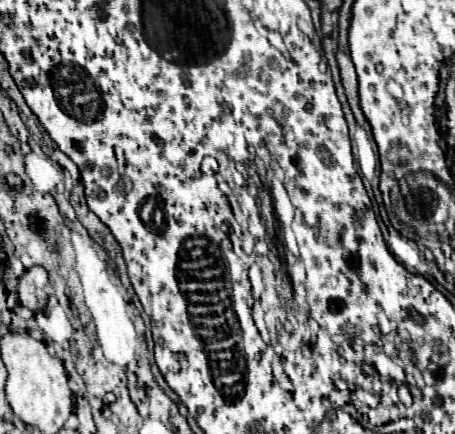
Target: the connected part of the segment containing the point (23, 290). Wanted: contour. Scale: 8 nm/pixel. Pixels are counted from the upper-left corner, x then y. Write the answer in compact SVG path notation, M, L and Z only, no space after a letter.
M39 265L27 269L21 277L19 277L19 285L17 285L17 293L19 293L19 301L21 305L25 305L31 311L41 311L47 305L47 271Z

